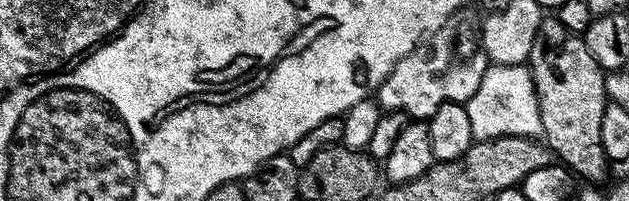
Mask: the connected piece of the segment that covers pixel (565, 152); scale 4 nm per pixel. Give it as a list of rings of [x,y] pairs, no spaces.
[[[544,16],[541,20],[533,42],[530,69],[542,116],[543,141],[578,178],[600,183],[610,167],[601,137],[603,110],[610,103],[604,87],[606,71],[590,56],[590,48],[586,48],[583,37],[570,32],[555,16]]]

